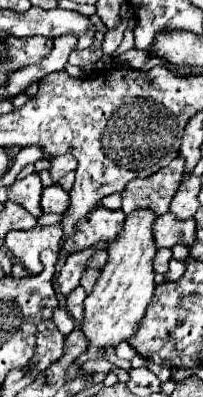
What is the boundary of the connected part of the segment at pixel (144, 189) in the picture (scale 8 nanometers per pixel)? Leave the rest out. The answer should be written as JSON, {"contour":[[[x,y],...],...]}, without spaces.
{"contour":[[[175,157],[161,173],[153,173],[153,177],[129,181],[123,195],[123,213],[129,215],[139,209],[153,209],[155,215],[165,215],[169,211],[169,203],[173,193],[177,193],[181,185],[181,177],[185,171],[185,159]]]}

